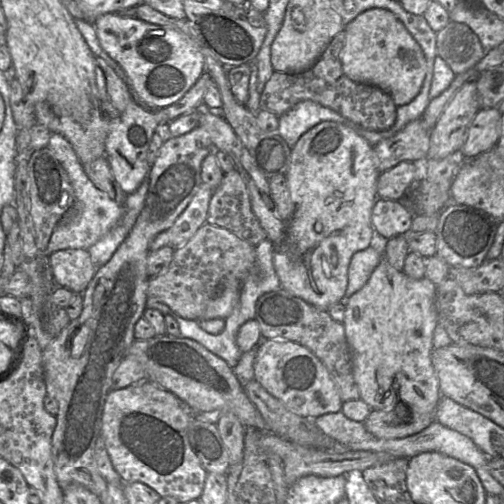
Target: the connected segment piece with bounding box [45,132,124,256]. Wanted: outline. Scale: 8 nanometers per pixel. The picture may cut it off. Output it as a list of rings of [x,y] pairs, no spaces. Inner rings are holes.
[[[51,132],[49,143],[51,149],[67,172],[74,191],[74,204],[77,209],[72,218],[65,218],[58,223],[50,238],[45,253],[50,256],[63,249],[86,249],[99,241],[121,220],[123,205],[112,200],[107,193],[99,190],[87,176],[69,141],[59,133]]]

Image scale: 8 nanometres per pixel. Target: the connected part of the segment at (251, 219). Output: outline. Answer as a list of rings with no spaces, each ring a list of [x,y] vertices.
[[[236,169],[225,173],[220,185],[214,189],[209,203],[206,223],[225,228],[253,246],[267,238],[265,230],[252,210],[246,183]]]

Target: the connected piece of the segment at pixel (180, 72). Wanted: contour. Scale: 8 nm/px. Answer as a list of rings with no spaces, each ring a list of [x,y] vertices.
[[[117,12],[103,14],[93,24],[102,49],[123,69],[133,93],[149,109],[164,108],[181,99],[205,71],[205,58],[198,43],[175,29],[150,24],[137,17],[121,16]]]

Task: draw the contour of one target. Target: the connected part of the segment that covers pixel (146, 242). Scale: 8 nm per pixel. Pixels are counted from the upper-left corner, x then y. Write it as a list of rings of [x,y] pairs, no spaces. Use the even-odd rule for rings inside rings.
[[[200,127],[192,131],[171,137],[163,142],[148,173],[149,186],[144,207],[138,215],[131,231],[120,244],[109,261],[98,268],[94,277],[83,292],[83,309],[80,316],[71,320],[58,336],[42,351],[44,380],[47,395],[58,402],[59,411],[56,415],[57,423],[52,436],[52,458],[54,470],[61,488],[69,484],[80,484],[92,493],[100,496],[108,482],[99,474],[94,460],[94,447],[101,432],[102,414],[112,375],[122,359],[135,341],[134,327],[143,316],[148,298],[147,288],[149,276],[146,261],[150,252],[150,244],[162,231],[168,230],[185,210],[199,186],[201,179],[201,165],[204,158],[215,153],[208,132]],[[84,325],[90,326],[90,335],[83,354],[74,358],[71,356],[71,346],[74,336]]]

